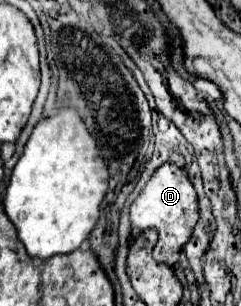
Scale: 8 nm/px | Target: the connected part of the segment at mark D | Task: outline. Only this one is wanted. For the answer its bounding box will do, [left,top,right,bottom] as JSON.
[130,163,198,263]

